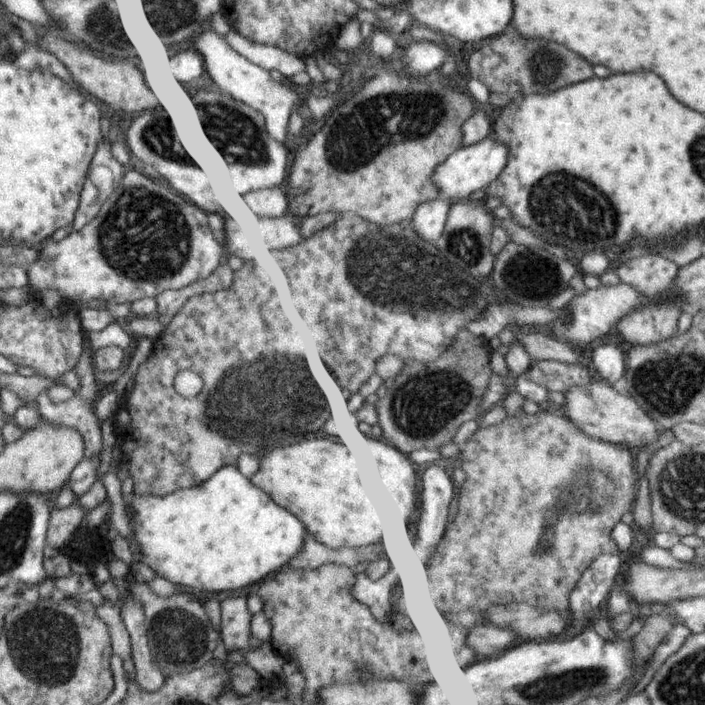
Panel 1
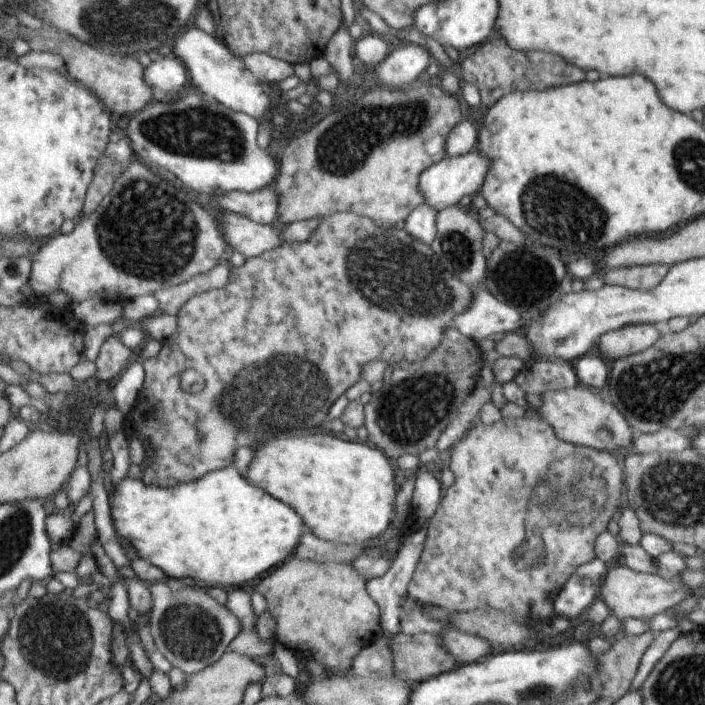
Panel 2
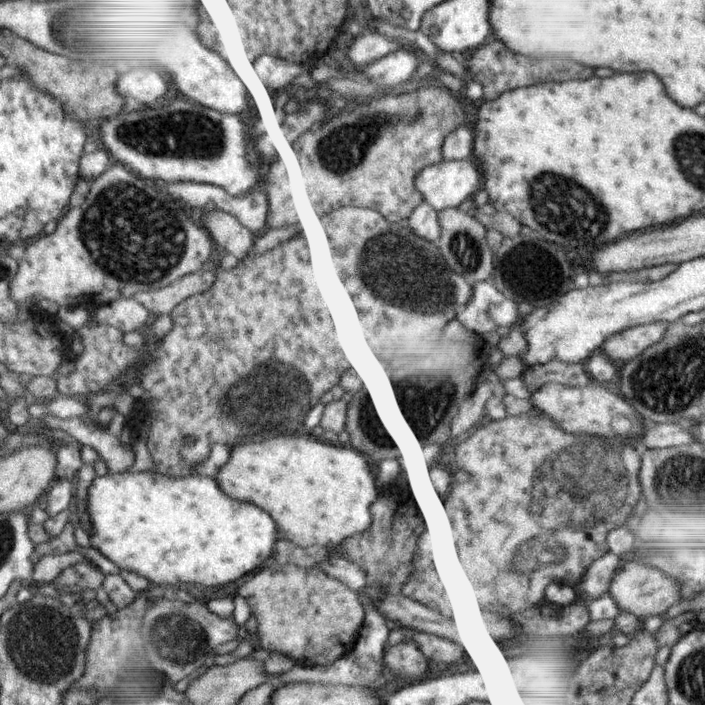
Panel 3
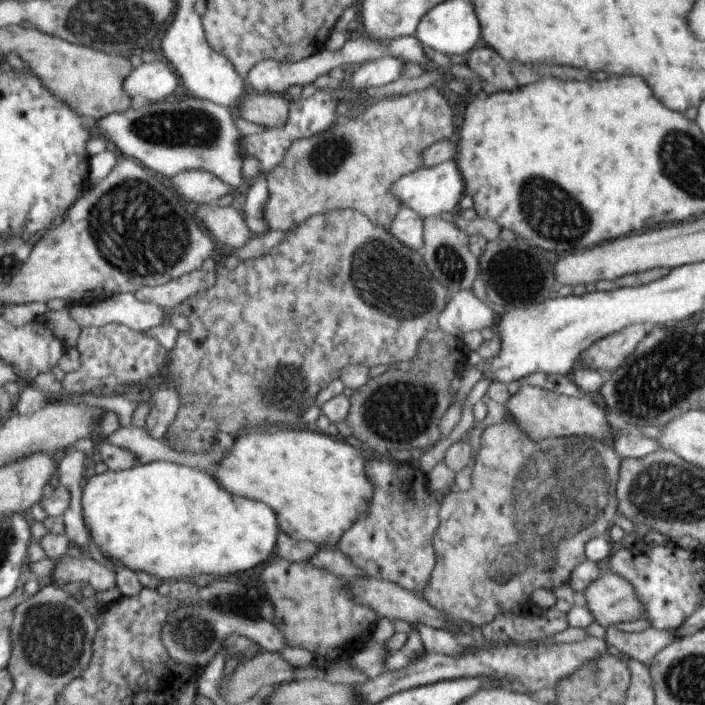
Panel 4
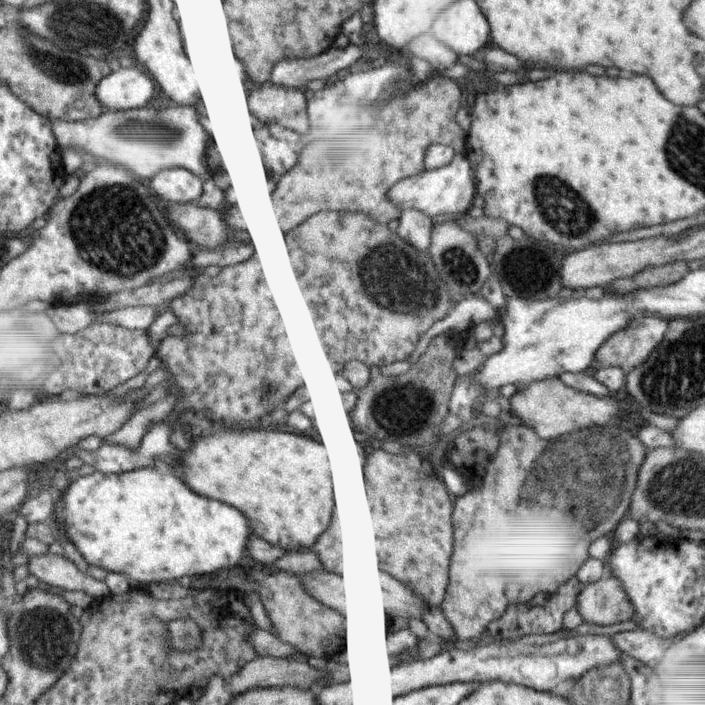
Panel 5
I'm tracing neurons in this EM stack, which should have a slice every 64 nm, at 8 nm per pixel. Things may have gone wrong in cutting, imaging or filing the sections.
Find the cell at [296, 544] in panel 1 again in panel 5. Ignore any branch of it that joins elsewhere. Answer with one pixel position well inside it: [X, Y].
[149, 525]

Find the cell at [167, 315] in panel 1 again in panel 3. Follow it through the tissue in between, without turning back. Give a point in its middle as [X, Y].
[162, 302]

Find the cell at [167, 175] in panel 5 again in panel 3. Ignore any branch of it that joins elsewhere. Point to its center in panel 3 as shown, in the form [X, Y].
[251, 210]

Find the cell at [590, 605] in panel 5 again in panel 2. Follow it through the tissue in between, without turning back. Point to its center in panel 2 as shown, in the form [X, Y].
[641, 596]

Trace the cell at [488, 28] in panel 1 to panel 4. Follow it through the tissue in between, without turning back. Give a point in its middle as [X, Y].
[452, 28]

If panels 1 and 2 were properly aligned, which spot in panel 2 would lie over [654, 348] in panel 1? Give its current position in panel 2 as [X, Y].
[643, 353]

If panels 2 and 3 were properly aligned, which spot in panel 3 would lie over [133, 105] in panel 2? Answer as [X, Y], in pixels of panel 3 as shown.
[117, 111]

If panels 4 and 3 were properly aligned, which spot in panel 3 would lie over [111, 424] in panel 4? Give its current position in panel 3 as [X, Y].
[100, 428]

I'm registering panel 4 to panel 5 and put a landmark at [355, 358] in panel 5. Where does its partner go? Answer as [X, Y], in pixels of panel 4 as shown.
[344, 360]

